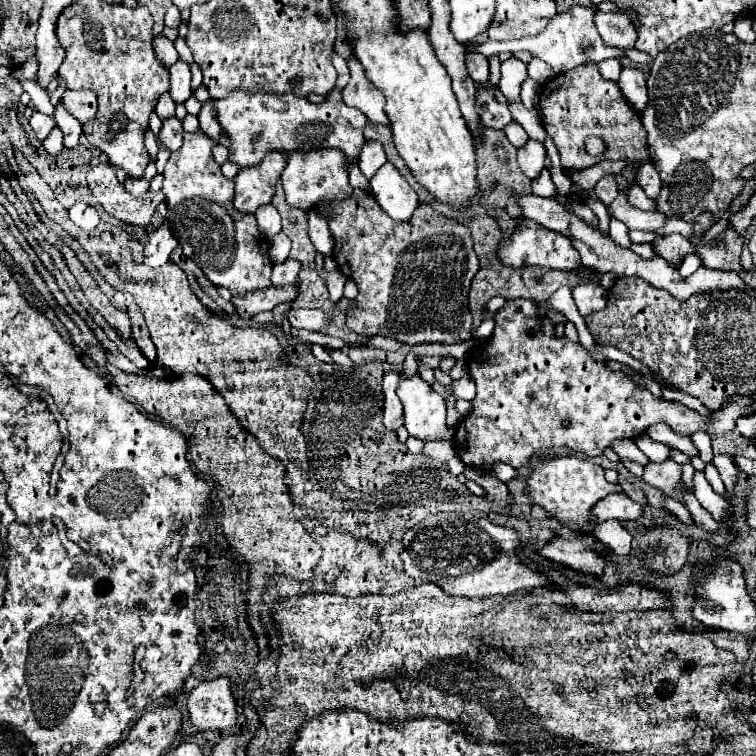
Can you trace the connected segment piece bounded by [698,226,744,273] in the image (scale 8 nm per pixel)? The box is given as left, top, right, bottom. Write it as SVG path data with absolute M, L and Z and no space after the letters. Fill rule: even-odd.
M730 226L722 232L722 238L726 242L726 248L714 248L710 244L702 246L698 256L702 258L702 266L716 268L716 270L739 272L742 269L740 264L740 248L744 242L744 234L738 236Z

